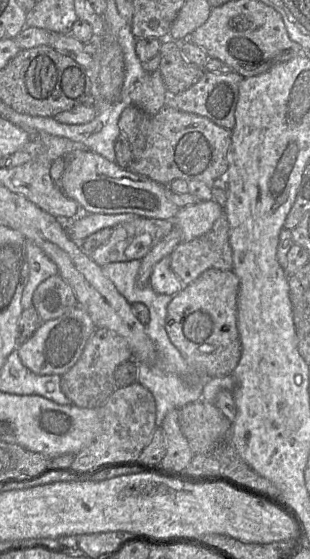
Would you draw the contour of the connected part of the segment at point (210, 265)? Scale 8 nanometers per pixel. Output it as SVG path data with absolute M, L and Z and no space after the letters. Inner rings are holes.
M223 213L210 231L191 241L181 241L170 254L171 269L188 285L208 269L232 270L233 253L229 243L229 224Z

